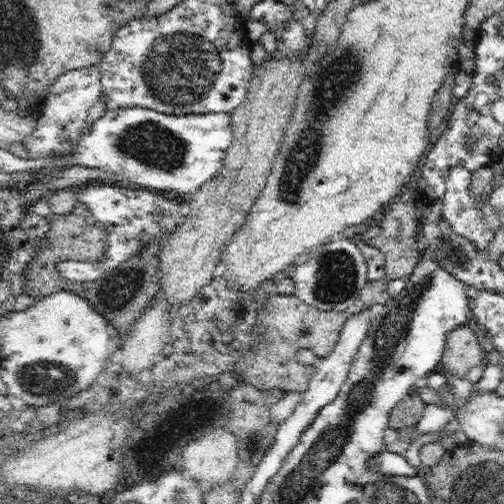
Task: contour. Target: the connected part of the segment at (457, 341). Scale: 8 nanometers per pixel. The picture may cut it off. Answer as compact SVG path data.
M456 328L447 336L440 366L450 374L466 378L472 368L479 366L485 358L485 351L480 346L472 328Z

